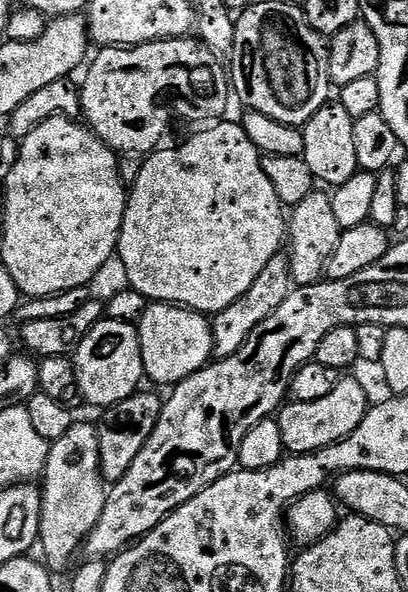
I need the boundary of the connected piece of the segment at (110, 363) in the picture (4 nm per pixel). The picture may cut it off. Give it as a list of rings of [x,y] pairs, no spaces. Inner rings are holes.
[[[102,318],[81,339],[72,362],[77,371],[77,389],[81,391],[81,400],[96,410],[110,408],[131,398],[142,387],[141,380],[146,379],[137,324]]]

